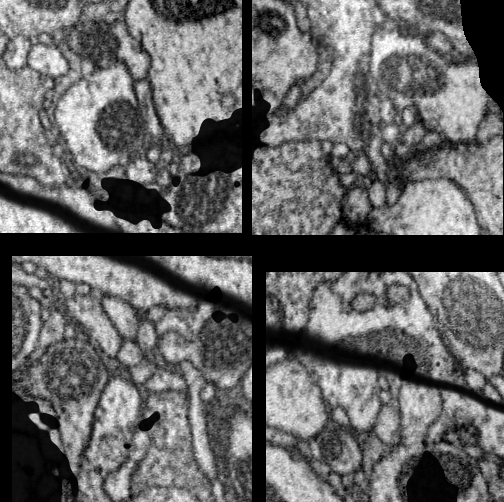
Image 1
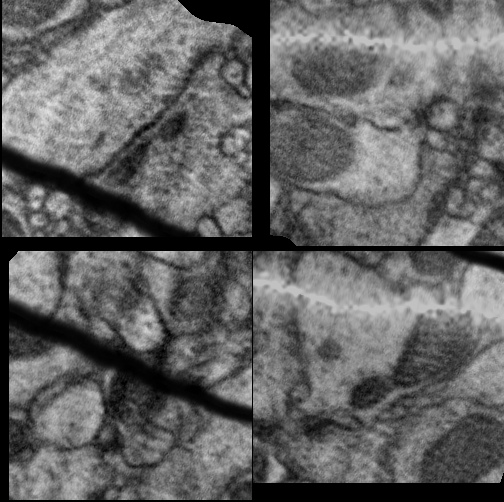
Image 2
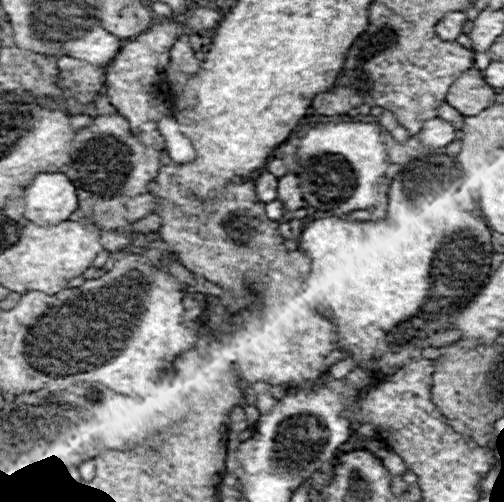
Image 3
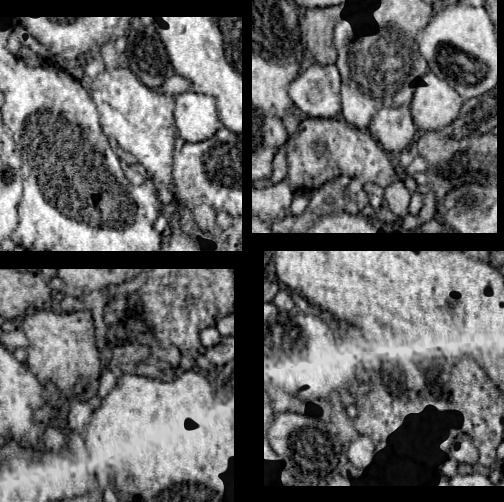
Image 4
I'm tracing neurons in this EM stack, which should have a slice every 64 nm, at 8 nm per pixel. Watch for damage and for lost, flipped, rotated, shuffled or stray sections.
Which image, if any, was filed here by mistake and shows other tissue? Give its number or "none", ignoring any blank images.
none

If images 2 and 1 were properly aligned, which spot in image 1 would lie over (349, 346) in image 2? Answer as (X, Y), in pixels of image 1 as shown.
(231, 66)

